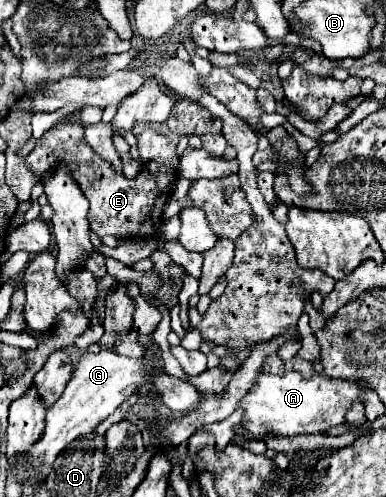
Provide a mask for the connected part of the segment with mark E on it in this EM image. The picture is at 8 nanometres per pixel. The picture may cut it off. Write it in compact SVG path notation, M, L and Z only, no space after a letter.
M177 102L167 122L163 124L139 122L139 126L135 126L133 134L137 138L139 158L143 166L135 178L125 178L121 172L117 172L109 162L105 162L97 152L93 152L87 146L81 124L65 122L63 126L53 126L43 134L33 152L25 156L25 164L43 182L49 174L53 174L57 164L65 162L67 170L71 172L71 176L75 178L81 192L91 204L87 218L95 234L121 234L127 238L147 240L159 236L159 226L163 222L163 208L175 190L177 170L179 170L179 154L177 154L179 138L199 136L203 148L209 154L221 156L227 148L227 140L223 138L221 128L223 126L219 126L219 118L211 116L209 110L205 110L201 104Z

